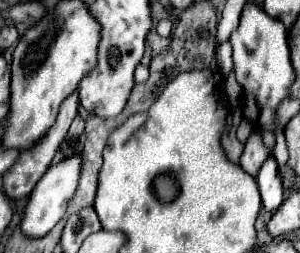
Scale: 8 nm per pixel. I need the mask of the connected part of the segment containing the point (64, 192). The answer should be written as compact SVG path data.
M74 155L74 157L68 157L68 159L60 161L58 165L52 165L42 175L42 179L36 183L34 191L30 193L30 199L28 199L24 217L22 217L22 225L20 227L22 227L24 235L28 235L28 237L42 237L42 235L46 235L62 219L68 201L72 199L72 195L78 189L80 171L82 171L82 157Z

